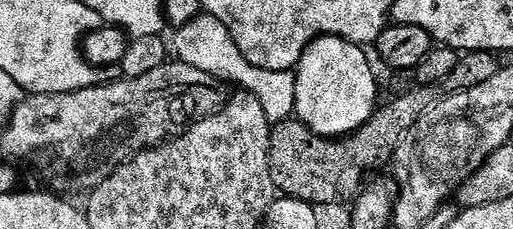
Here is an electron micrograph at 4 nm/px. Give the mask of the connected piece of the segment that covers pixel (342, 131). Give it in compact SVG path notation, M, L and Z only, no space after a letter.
M317 36L304 50L296 69L294 110L297 119L316 135L347 136L364 126L373 115L379 103L380 85L372 76L362 47L339 36Z

